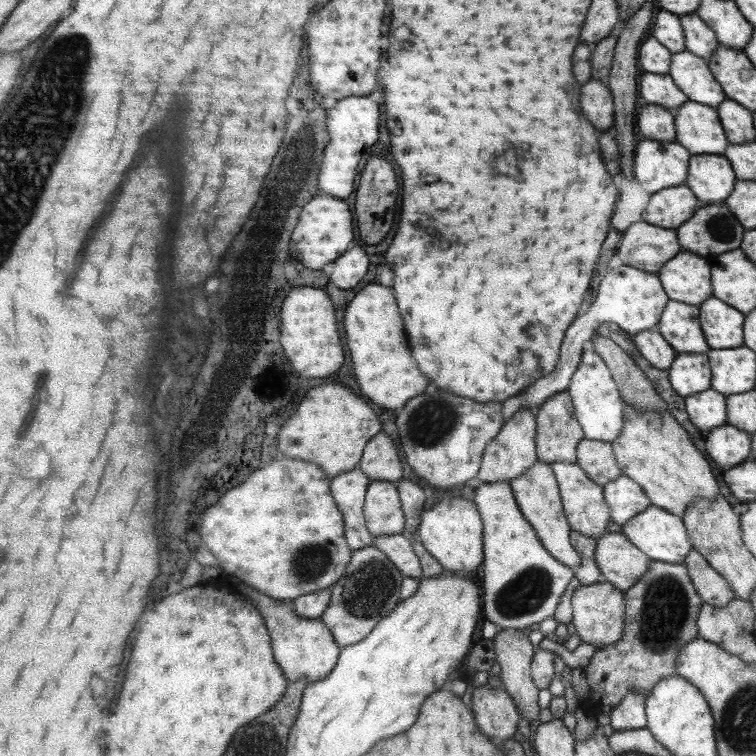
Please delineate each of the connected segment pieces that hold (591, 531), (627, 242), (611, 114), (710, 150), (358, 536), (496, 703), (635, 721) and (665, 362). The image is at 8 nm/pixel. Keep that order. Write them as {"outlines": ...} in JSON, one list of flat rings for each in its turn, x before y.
{"outlines":[[[554,462,551,467,555,471,564,514,571,525,571,530,598,540,600,536,606,534,605,528,611,520,611,506,607,503,603,486,589,479,583,468,576,463]],[[638,221,617,242,616,253,626,266,658,274,663,266,683,251,678,231]],[[591,78,584,84,584,94,580,100,592,126,600,126,600,132,612,128,615,124,615,99,606,83]],[[685,102,674,113,674,124,678,131,675,142,687,147,692,155,723,155,730,144,719,111,704,103]],[[359,468,350,470,347,473,340,473,331,479,331,494,335,498,339,509,343,511,344,522,346,523,346,539,352,550,363,549,365,546,374,544,374,536,366,525,366,514,363,507,366,505,366,495,371,479]],[[489,684,474,687,471,701,472,710,476,710,476,722,480,722,484,734,507,739,516,732,521,716,518,716,515,701,504,689]],[[637,692,628,693,621,704,612,711,608,731,646,728,645,698,646,696]],[[657,329,644,330,633,336,640,354,654,367,668,371,675,362,678,351]]]}

